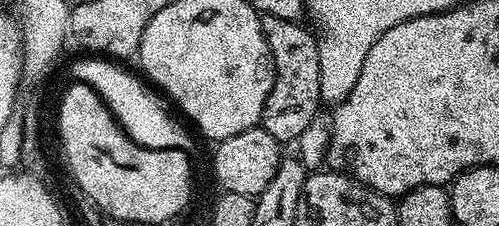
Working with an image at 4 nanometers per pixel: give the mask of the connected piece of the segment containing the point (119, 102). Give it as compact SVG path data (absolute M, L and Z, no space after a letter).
M88 56L85 62L73 64L71 77L75 81L85 82L87 86L98 91L112 115L116 117L116 121L139 146L149 146L155 150L187 151L188 138L184 135L183 128L168 115L167 108L147 90L149 87L143 81L140 83L134 75L127 74L120 66L123 65L112 60Z

